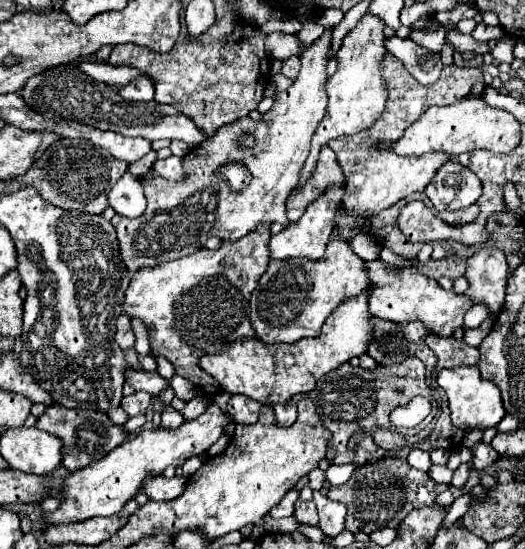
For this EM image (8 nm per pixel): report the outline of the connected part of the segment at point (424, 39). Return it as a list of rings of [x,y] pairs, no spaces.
[[[442,25],[440,31],[424,32],[422,30],[414,30],[410,38],[417,44],[427,48],[433,53],[440,53],[443,47],[444,38],[447,33],[447,27]]]

